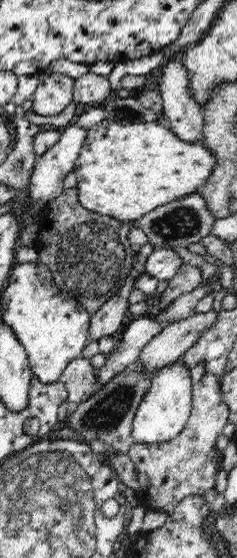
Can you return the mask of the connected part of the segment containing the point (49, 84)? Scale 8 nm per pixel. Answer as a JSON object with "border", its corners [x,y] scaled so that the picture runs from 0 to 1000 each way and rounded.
{"border":[[[177,131],[160,142],[156,163],[131,174],[135,199],[190,210],[249,206],[304,181],[312,142],[257,131]]]}

